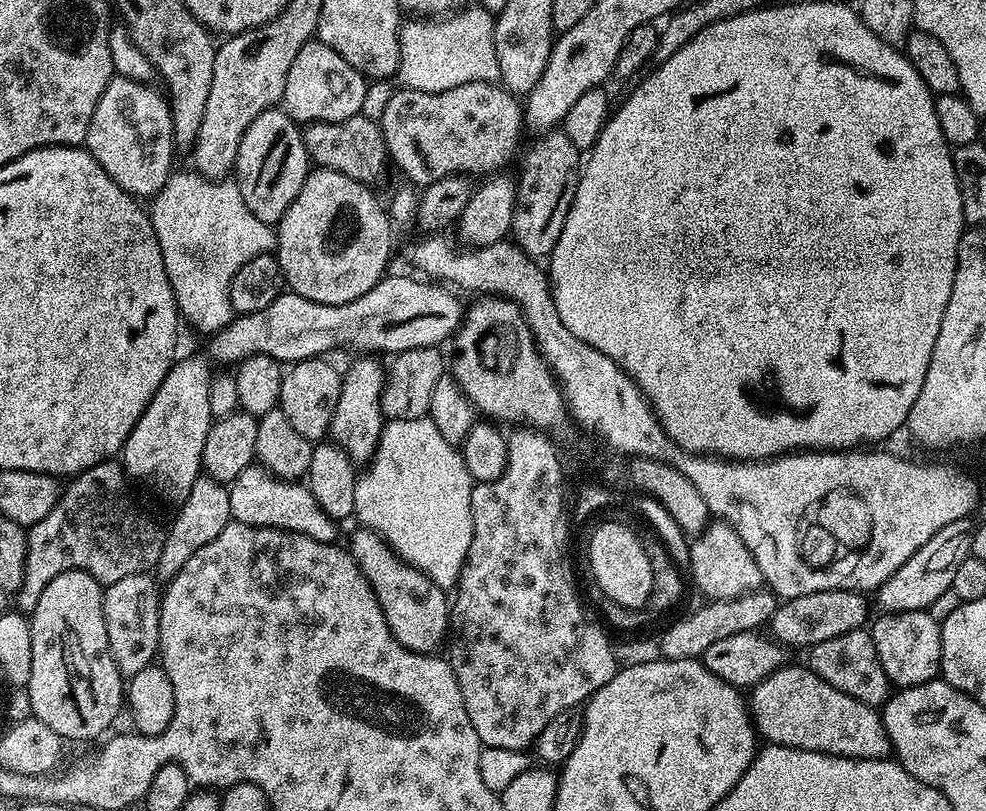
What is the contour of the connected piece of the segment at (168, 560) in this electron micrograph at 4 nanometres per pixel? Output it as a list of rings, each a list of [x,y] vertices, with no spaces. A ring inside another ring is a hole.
[[[203,474],[196,479],[194,486],[190,486],[190,494],[179,508],[180,513],[172,520],[172,529],[167,529],[162,554],[154,569],[155,575],[164,582],[176,576],[182,566],[186,566],[186,562],[190,562],[190,558],[194,558],[194,554],[198,554],[198,550],[206,546],[206,542],[214,542],[214,538],[222,534],[224,527],[233,523],[228,488]]]

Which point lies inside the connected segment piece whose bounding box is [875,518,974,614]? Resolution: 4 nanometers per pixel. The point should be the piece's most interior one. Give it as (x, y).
(917, 584)

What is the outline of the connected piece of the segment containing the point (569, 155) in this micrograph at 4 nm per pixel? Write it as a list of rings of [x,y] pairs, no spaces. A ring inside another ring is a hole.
[[[552,130],[541,135],[540,140],[524,156],[524,165],[520,168],[520,176],[516,180],[516,205],[514,206],[514,218],[512,219],[511,239],[533,258],[551,257],[554,246],[558,242],[558,234],[562,234],[562,226],[566,222],[566,214],[574,202],[576,187],[580,181],[582,171],[582,152],[566,138],[563,130]]]

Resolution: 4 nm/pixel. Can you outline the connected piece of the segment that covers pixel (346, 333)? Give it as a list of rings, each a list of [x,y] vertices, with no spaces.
[[[385,275],[374,287],[366,290],[362,298],[354,298],[354,302],[345,304],[314,302],[310,298],[302,298],[296,292],[285,290],[263,310],[254,310],[254,314],[236,316],[232,319],[221,332],[215,333],[209,339],[212,341],[208,344],[208,352],[220,366],[228,366],[224,364],[236,366],[248,356],[269,356],[281,362],[295,362],[332,354],[328,352],[334,351],[335,348],[353,348],[356,354],[380,354],[376,352],[395,354],[415,348],[435,348],[443,345],[442,342],[447,336],[448,339],[455,337],[456,329],[462,323],[462,304],[460,308],[460,300],[455,296],[457,295],[455,291],[439,283],[417,278],[415,275],[412,275],[413,277],[392,275]]]

